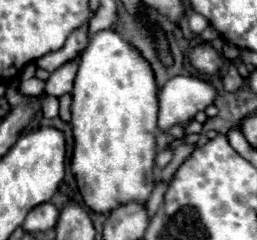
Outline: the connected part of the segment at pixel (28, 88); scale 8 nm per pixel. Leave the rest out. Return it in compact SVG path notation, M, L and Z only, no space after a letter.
M30 78L30 80L22 80L20 82L20 92L26 94L26 96L38 96L42 90L44 90L44 80L38 80L38 78Z

